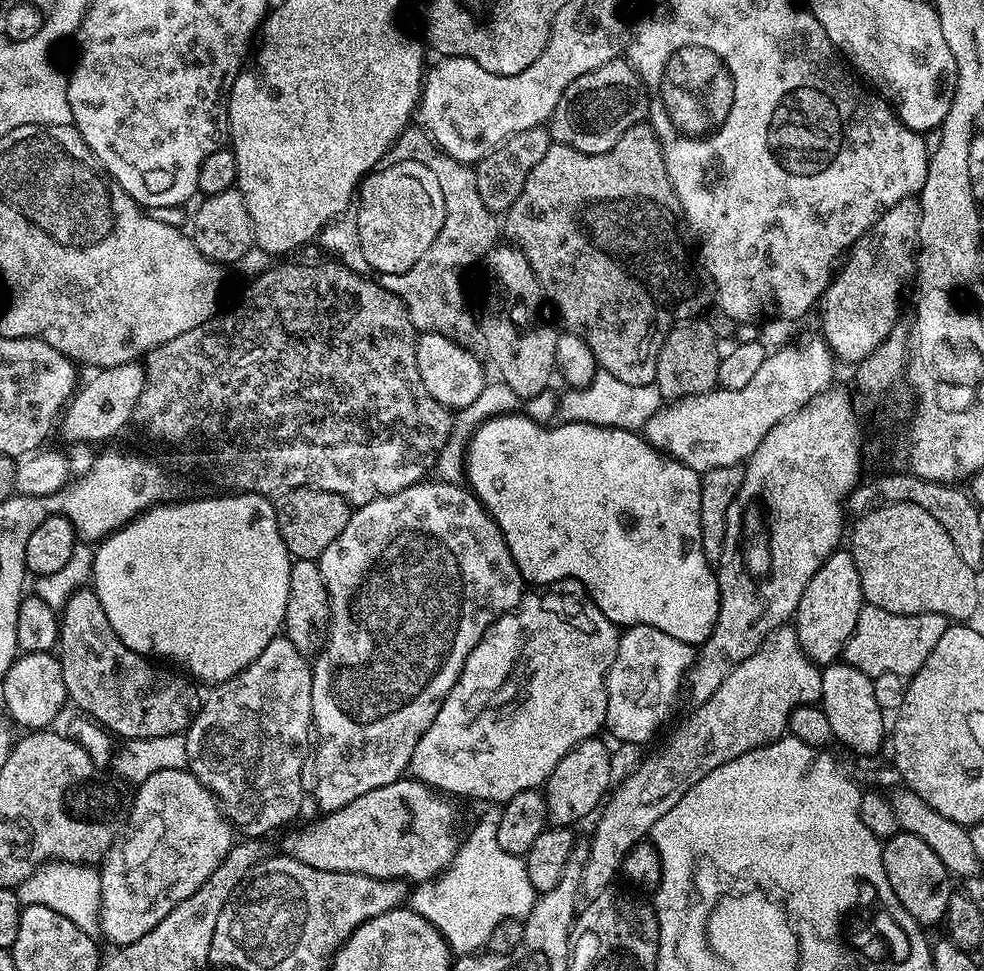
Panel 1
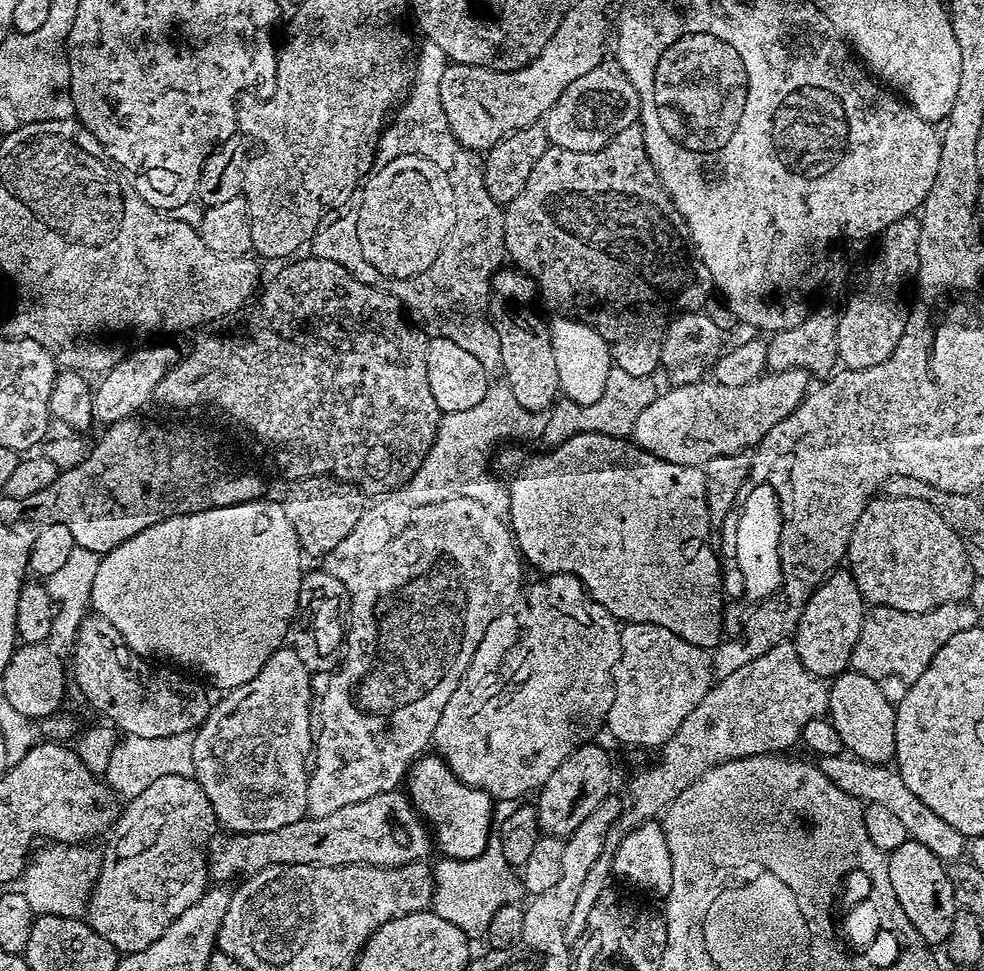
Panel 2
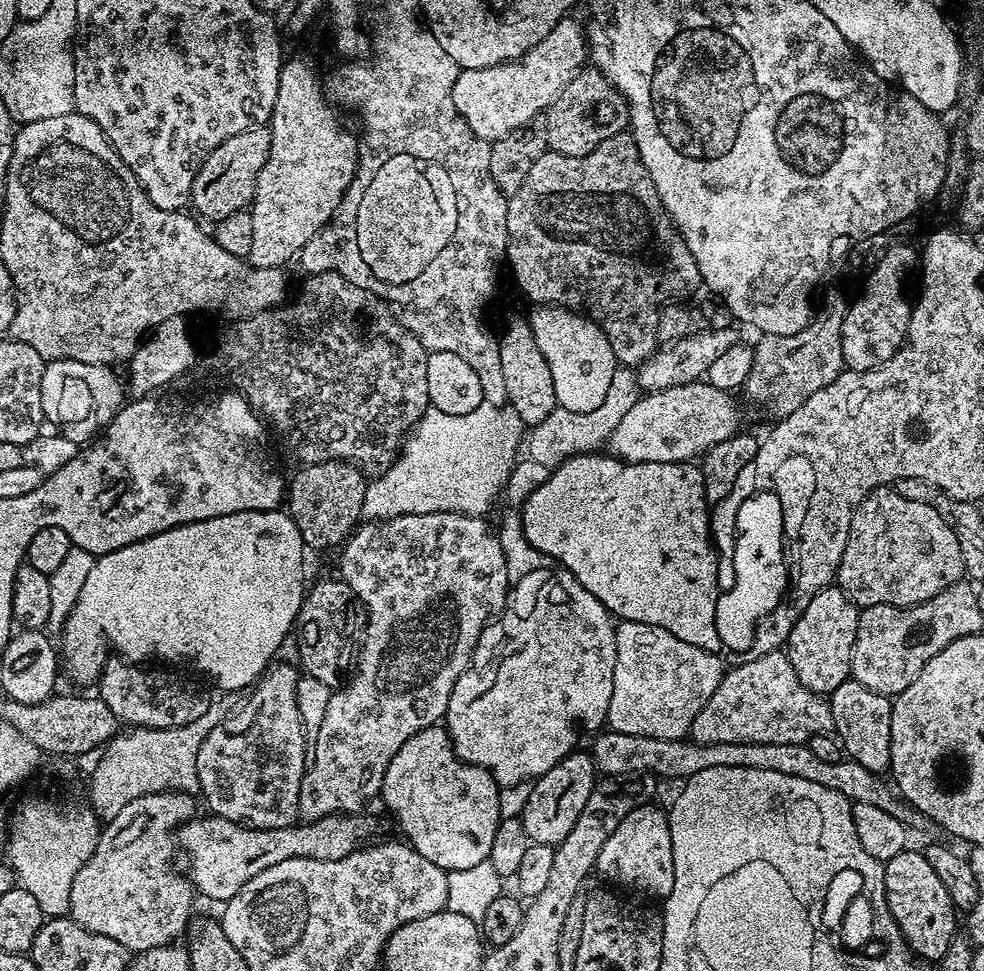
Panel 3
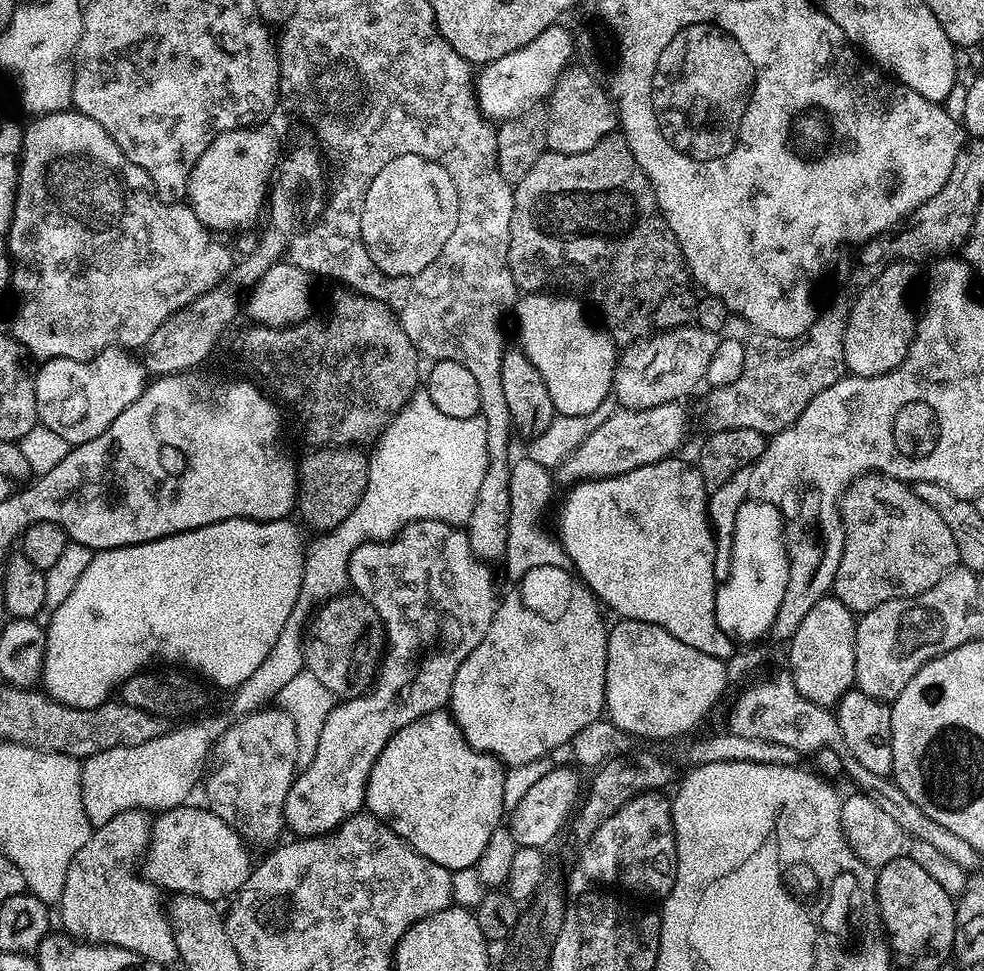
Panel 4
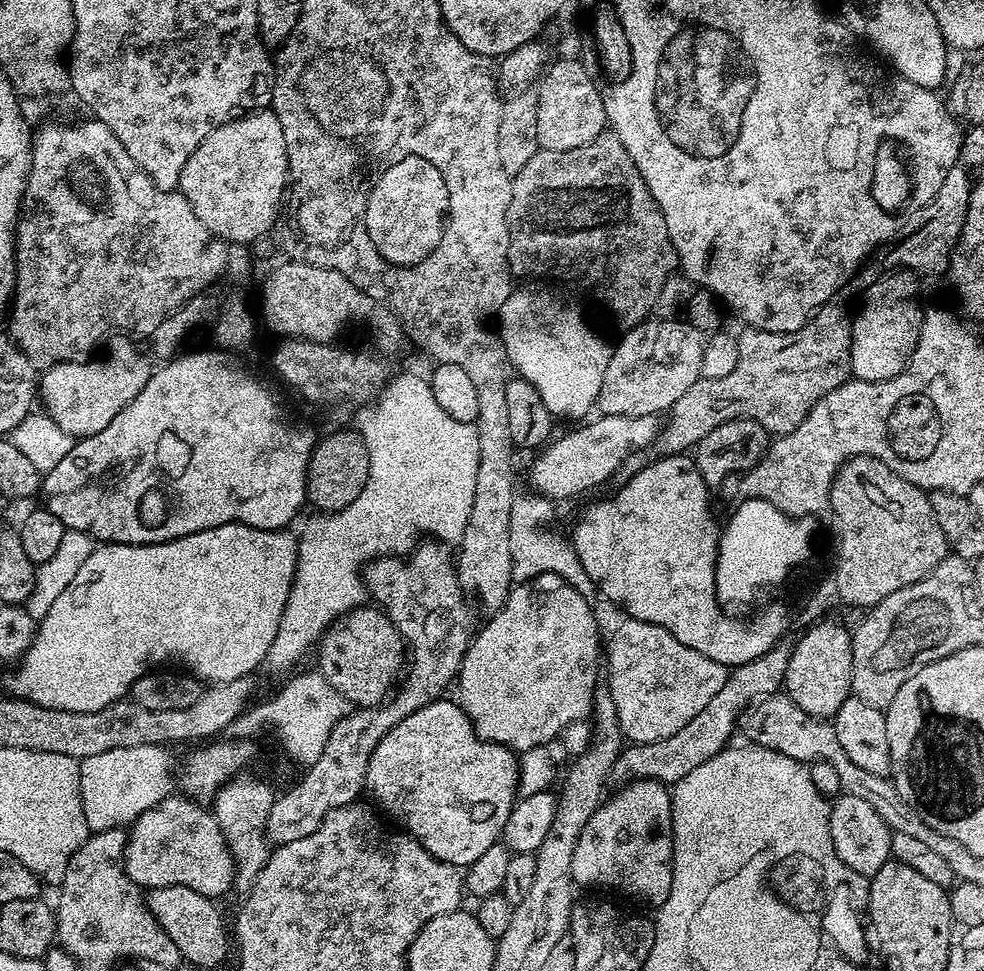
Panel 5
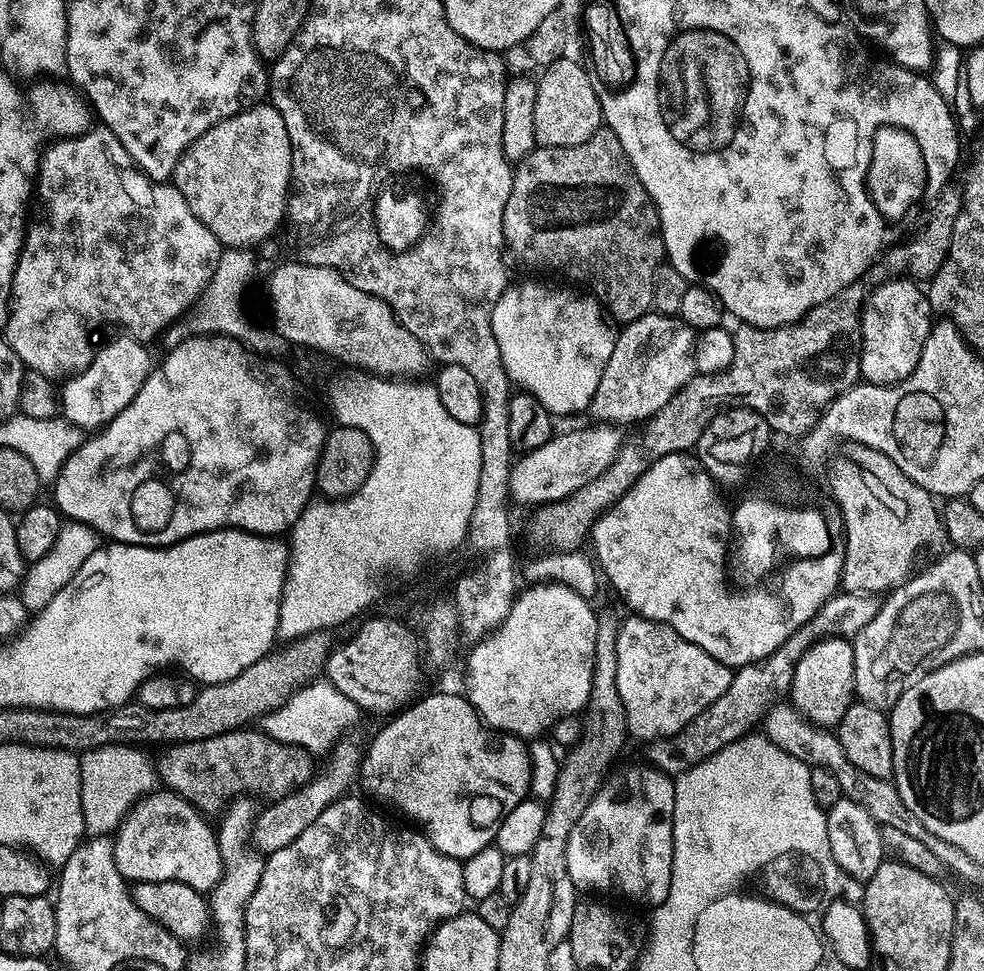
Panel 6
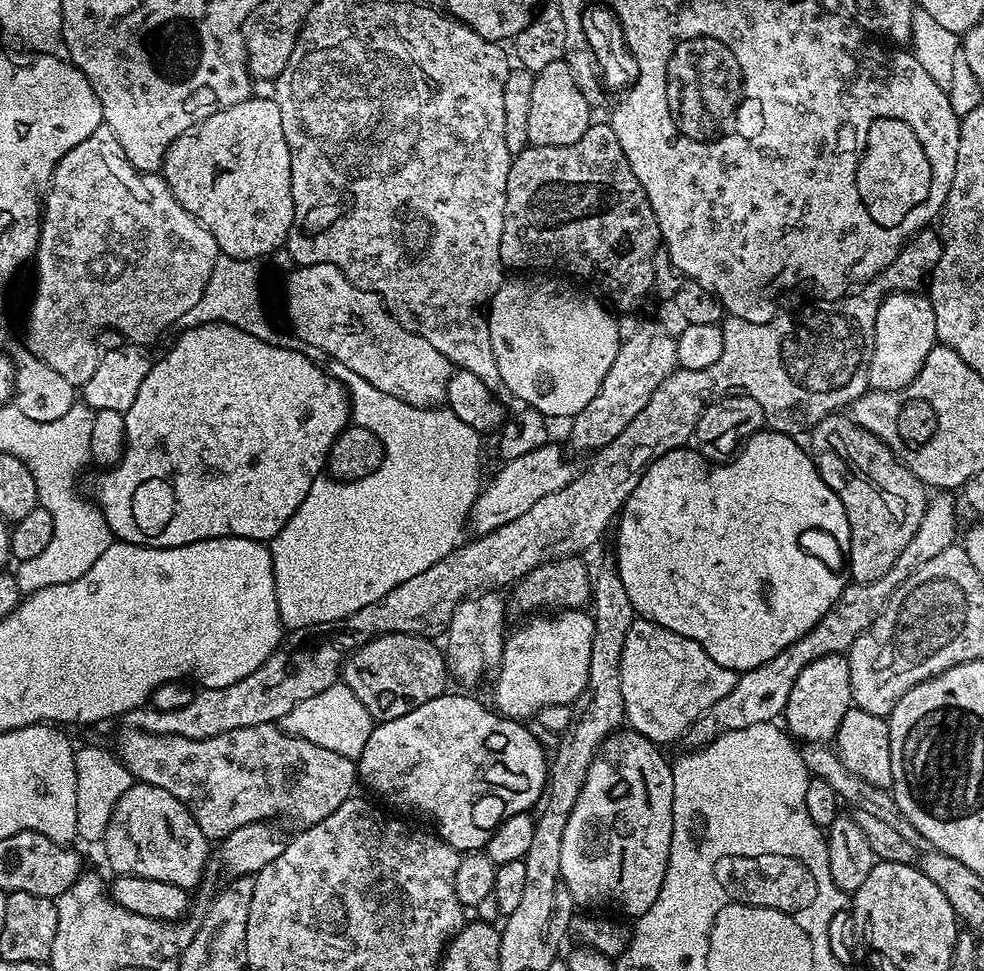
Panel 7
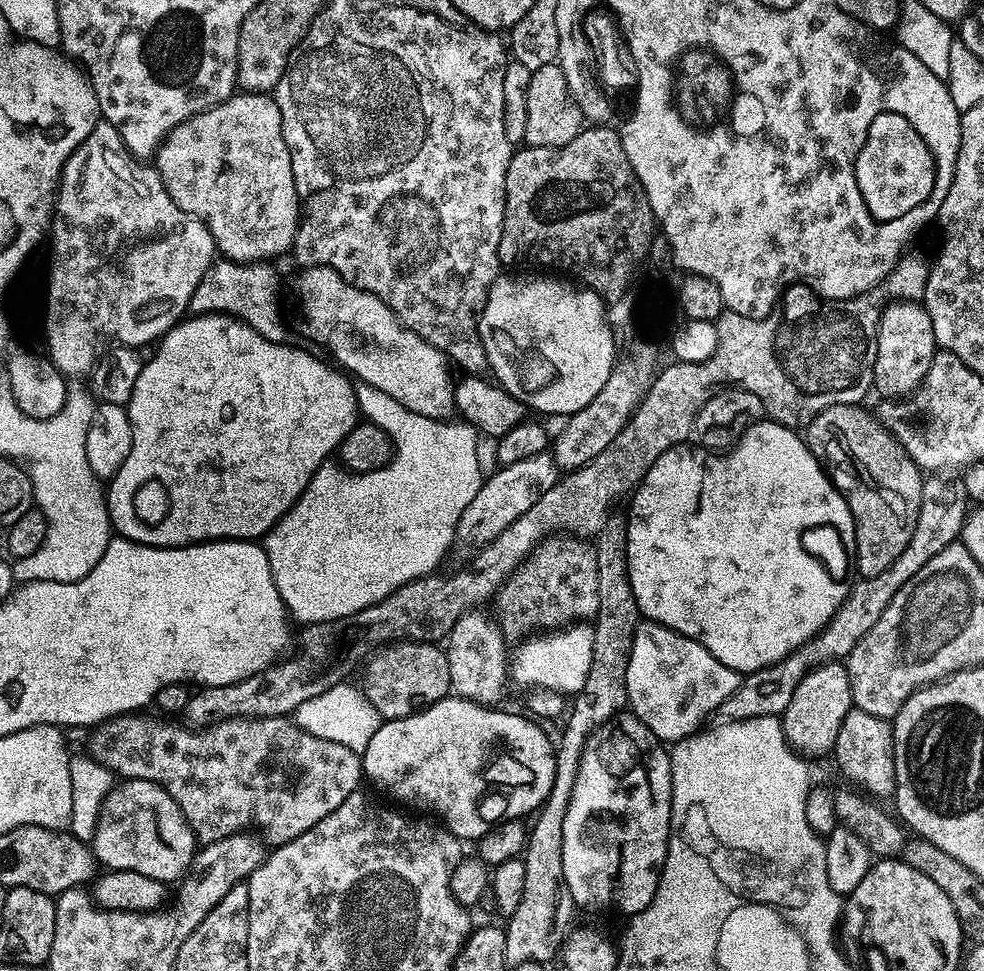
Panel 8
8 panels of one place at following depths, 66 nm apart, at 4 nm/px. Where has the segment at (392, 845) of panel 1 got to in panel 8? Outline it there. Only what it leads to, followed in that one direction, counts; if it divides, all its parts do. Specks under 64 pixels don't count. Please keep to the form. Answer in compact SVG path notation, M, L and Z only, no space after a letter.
M121 779L106 794L90 847L105 869L132 870L163 882L179 881L191 869L198 841L178 802L154 782Z

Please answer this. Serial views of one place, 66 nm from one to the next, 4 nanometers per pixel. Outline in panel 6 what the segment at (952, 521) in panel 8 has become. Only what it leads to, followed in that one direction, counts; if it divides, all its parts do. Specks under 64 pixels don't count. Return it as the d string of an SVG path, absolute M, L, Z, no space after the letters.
M837 591L836 595L816 609L814 618L810 618L810 622L794 630L790 638L786 638L782 646L774 650L774 654L770 654L765 660L735 669L730 686L726 686L726 694L722 694L718 702L702 710L702 714L698 714L698 718L694 718L678 734L651 741L647 745L647 763L675 778L686 770L698 766L698 762L718 754L718 750L722 750L728 744L749 735L755 729L752 727L755 724L757 727L767 716L768 711L791 693L794 670L798 662L802 662L804 655L820 640L855 638L863 628L870 626L870 621L874 618L874 614L878 614L881 603L881 597L871 592Z

